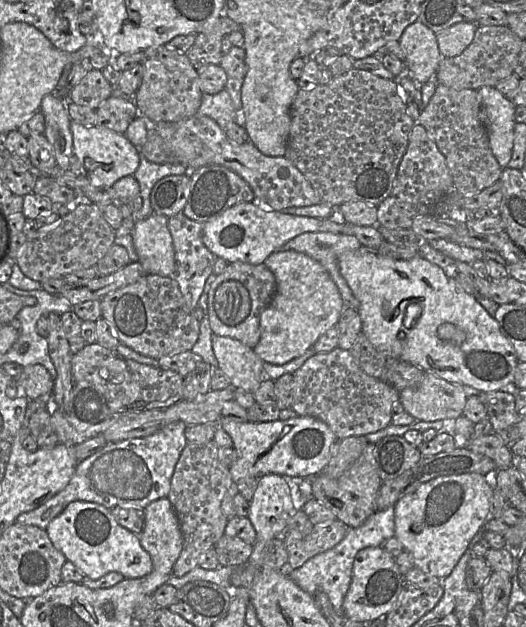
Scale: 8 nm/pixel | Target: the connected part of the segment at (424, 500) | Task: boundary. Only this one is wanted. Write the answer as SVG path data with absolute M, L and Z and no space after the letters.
M490 471L486 476L477 473L465 473L438 477L421 484L414 492L404 495L396 502L394 505L395 537L411 554L414 567L440 579L451 574L474 535L493 514L491 505L492 477L495 472Z

